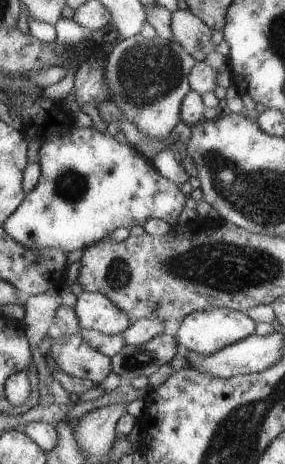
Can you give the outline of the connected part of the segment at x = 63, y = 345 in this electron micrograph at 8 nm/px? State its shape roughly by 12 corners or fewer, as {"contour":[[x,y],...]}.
{"contour":[[80,332],[55,338],[50,357],[67,375],[99,385],[111,358]]}

